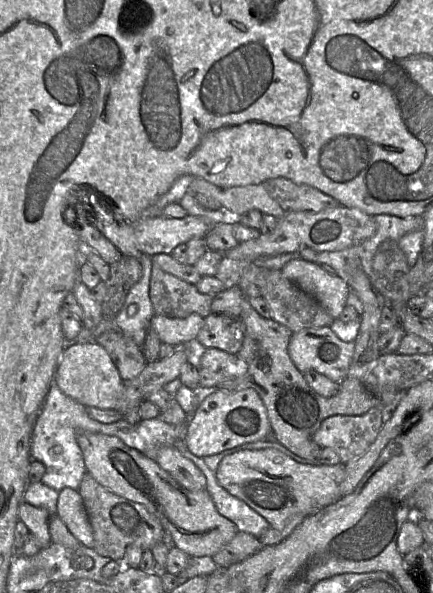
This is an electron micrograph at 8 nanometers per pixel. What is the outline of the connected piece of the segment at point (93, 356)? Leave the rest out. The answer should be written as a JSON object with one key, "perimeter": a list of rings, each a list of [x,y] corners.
{"perimeter":[[[71,342],[63,350],[55,374],[60,390],[86,407],[118,410],[122,406],[125,382],[107,351],[94,342]]]}

